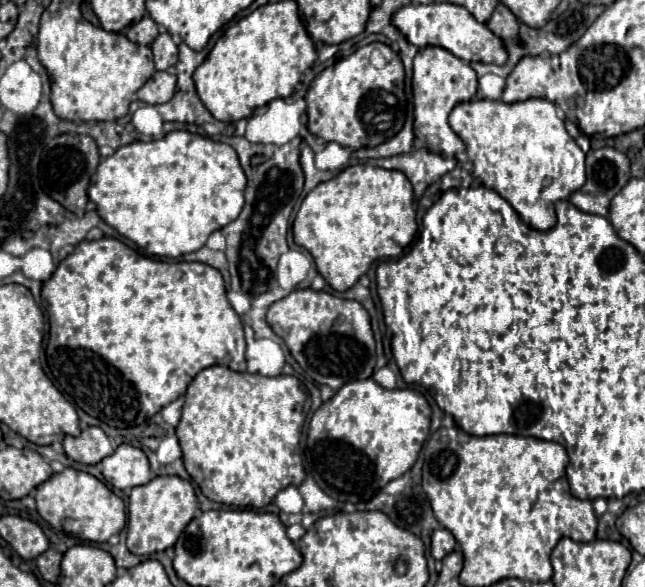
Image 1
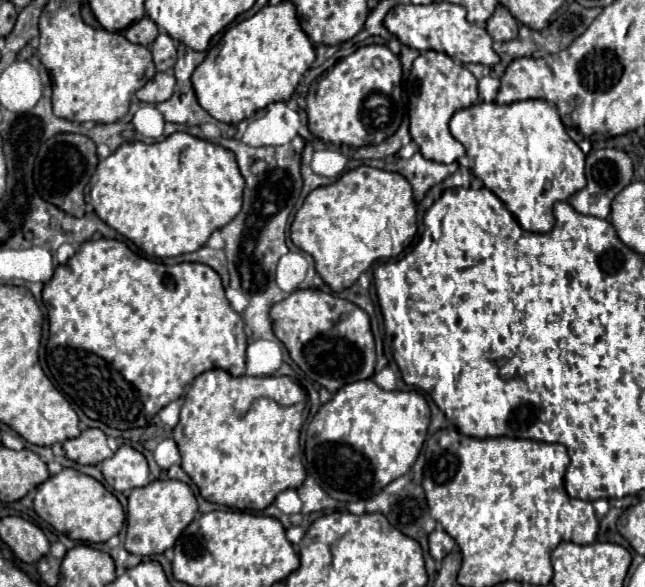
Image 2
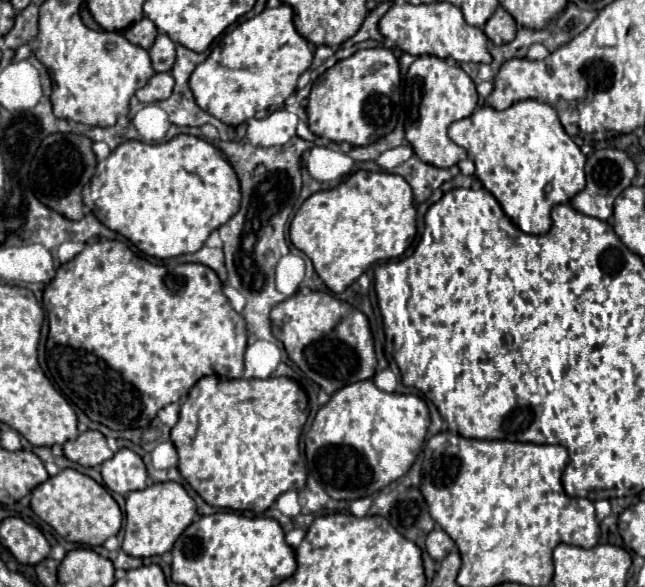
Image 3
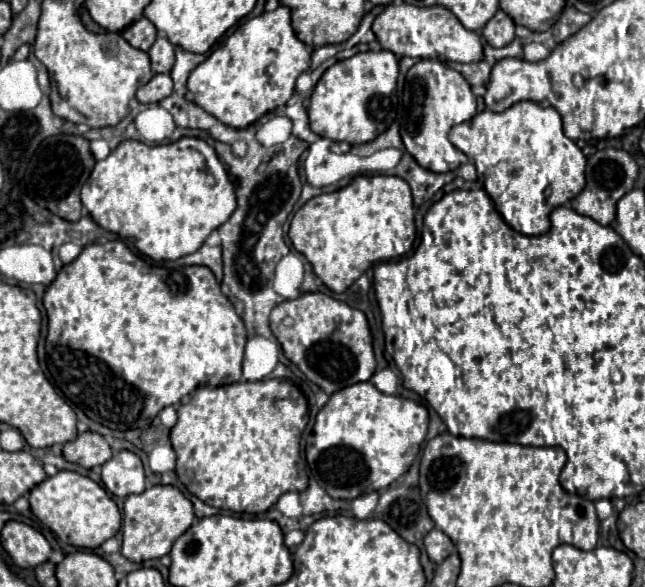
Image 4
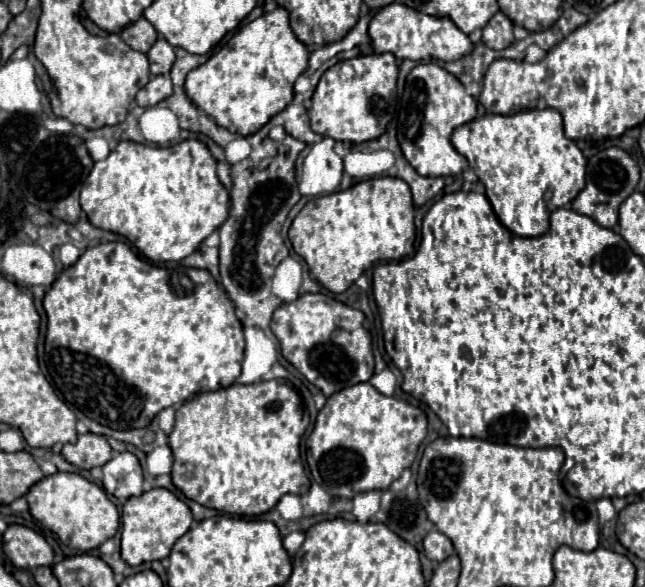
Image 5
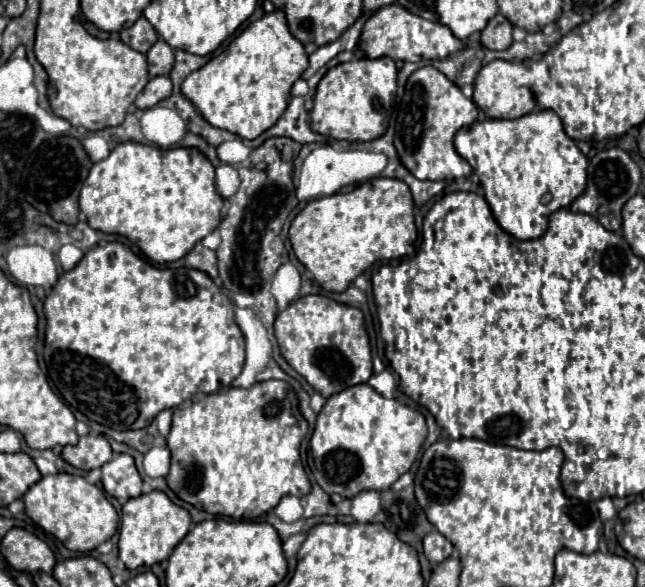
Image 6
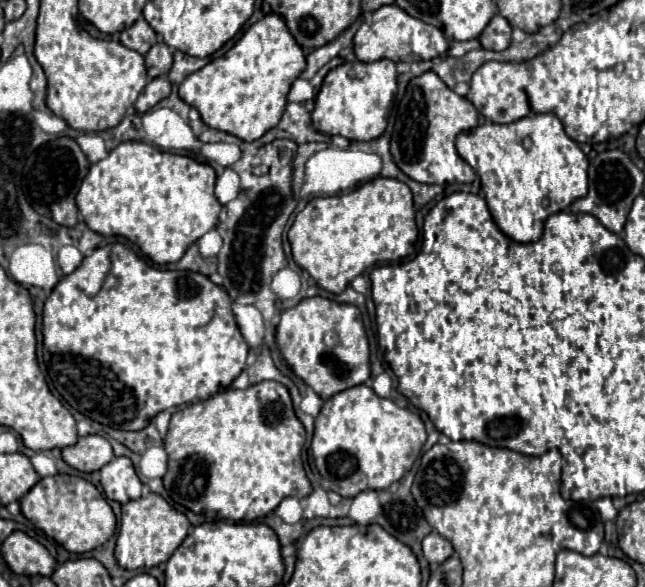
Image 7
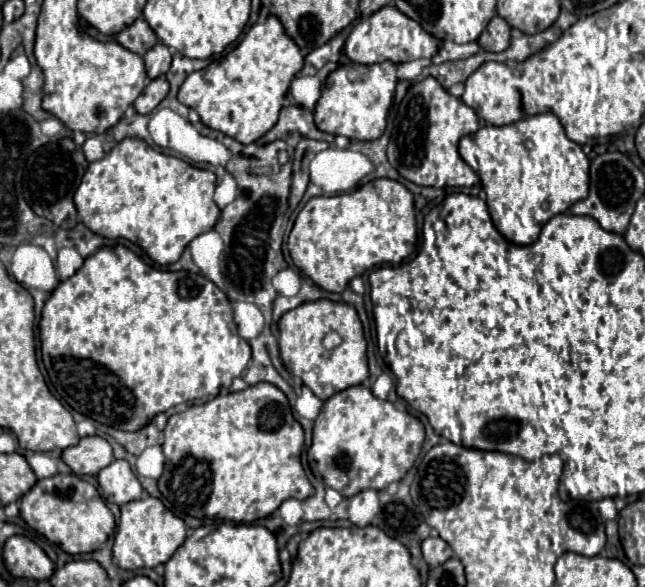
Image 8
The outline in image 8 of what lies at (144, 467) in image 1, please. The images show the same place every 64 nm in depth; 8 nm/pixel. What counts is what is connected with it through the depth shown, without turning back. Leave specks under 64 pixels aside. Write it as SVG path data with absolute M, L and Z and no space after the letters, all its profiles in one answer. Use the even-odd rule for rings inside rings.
M112 460L112 464L100 470L98 482L104 498L118 506L142 496L142 486L134 476L128 460Z

